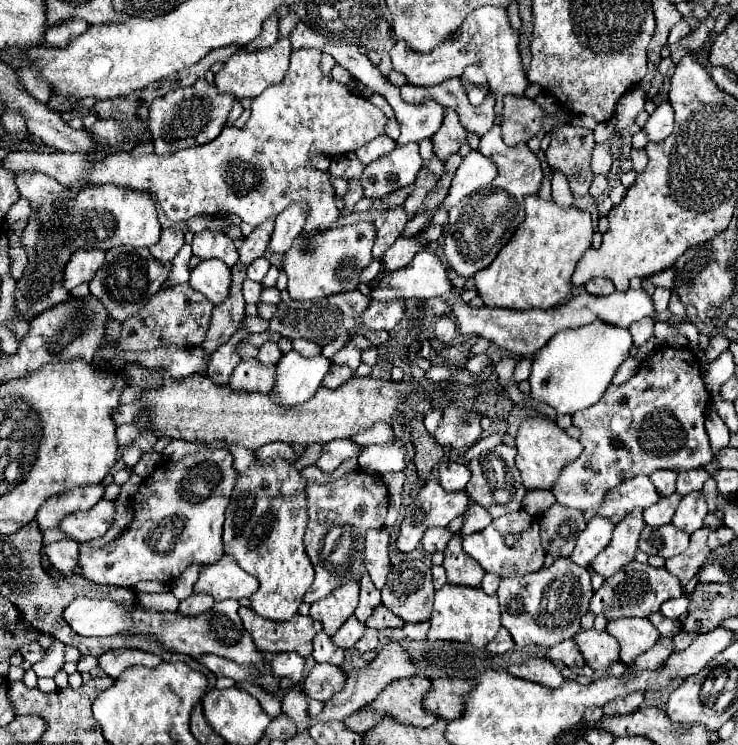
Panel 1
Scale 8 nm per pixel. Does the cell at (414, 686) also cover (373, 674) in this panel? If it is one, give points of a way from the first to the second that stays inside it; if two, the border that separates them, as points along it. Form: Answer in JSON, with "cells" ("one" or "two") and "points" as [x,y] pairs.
{"cells":"two","points":[[344,720],[353,715],[353,713],[364,709],[369,703],[372,703],[383,692],[383,689],[389,686],[389,683],[415,676]]}

